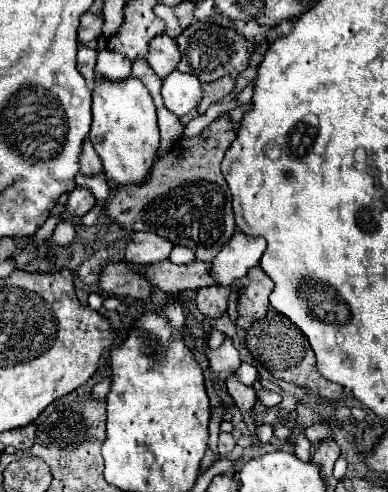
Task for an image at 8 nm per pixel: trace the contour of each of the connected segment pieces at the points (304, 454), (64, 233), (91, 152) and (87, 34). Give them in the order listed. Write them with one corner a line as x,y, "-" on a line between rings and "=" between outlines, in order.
299,434
299,436
295,436
295,442
297,442
295,456
301,458
303,462
309,462
311,460
311,442
307,440
307,436
305,434
=
59,222
51,240
57,246
67,246
67,244
73,242
73,238
75,238
75,228
71,224
67,224
67,222
=
85,140
85,144
83,144
83,154
81,154
79,162
81,162
81,174
83,176
95,176
95,174
103,172
103,164
99,160
99,154
95,152
95,148
89,140
=
91,12
83,14
81,16
81,26
79,26
79,42
89,44
89,42
97,40
103,32
101,28
103,28
103,18
101,16
95,16

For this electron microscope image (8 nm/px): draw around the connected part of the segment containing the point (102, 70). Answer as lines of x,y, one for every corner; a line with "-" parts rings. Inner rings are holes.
101,50
97,56
97,66
95,74
109,78
109,80
123,80
131,76
131,60
127,60
123,54
111,52
111,50

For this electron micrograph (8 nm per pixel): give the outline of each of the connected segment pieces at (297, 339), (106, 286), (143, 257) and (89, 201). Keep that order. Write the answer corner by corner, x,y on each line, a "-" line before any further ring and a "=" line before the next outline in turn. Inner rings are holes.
273,308
269,310
269,314
263,320
257,320
255,324
251,324
251,328
247,330
247,336
245,336
245,346
249,348
253,358
263,368
267,368
267,372
271,376
275,376
277,380
285,380
285,382
291,382
295,386
301,386
301,388
307,388
313,392
327,388
327,398
331,398
331,400
337,400
343,394
341,386
327,382
317,372
315,356
313,356
313,350
311,350
305,334
293,322
289,322
285,316
275,312
=
109,264
99,274
99,292
109,296
133,296
145,300
151,296
153,286
139,272
127,264
=
135,232
131,240
125,246
125,260
127,262
159,262
169,258
171,252
171,242
159,238
157,234
151,232
=
77,186
73,192
69,192
69,200
67,200
67,204
65,204
65,208
67,208
67,212
69,212
71,216
83,216
83,214
87,214
93,206
95,206
93,194
91,194
87,188
79,188
79,186

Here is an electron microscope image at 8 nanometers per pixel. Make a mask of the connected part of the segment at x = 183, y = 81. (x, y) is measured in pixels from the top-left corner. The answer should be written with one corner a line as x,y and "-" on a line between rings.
171,72
161,86
161,96
165,102
165,108
169,112
173,112
175,116
183,118
185,114
189,114
191,110
195,110
201,102
201,82
191,76
191,74
183,74
183,72

